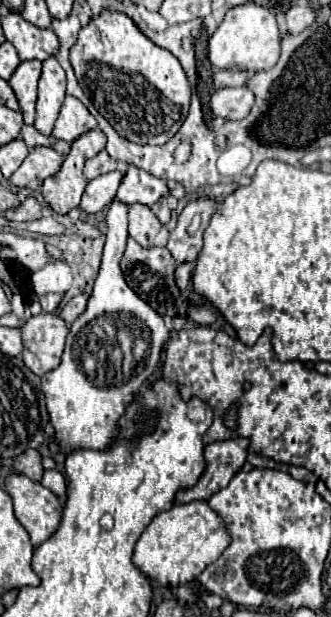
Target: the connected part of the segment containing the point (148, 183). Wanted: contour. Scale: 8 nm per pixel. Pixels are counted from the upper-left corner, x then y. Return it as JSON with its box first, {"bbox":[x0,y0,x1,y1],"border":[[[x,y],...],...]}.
{"bbox":[116,166,168,206],"border":[[[130,166],[130,170],[126,172],[116,198],[122,200],[122,204],[130,206],[130,204],[146,204],[152,206],[162,194],[168,194],[168,186],[150,176],[144,170],[138,170],[134,166]]]}

